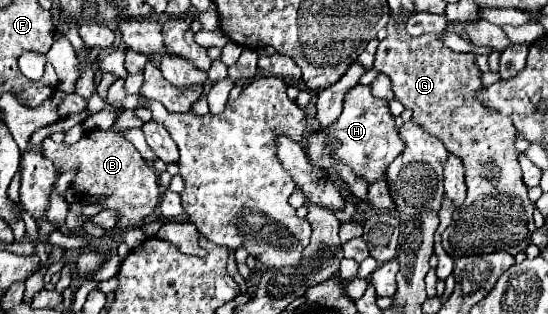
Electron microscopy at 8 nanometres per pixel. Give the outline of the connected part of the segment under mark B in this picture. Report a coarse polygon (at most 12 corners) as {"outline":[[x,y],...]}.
{"outline":[[121,131],[43,141],[71,185],[119,213],[119,239],[161,201],[157,171]]}

